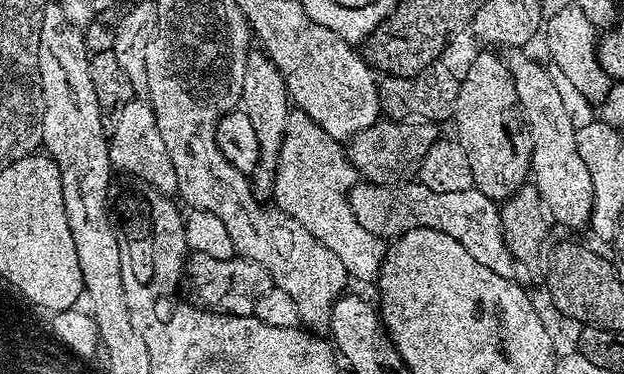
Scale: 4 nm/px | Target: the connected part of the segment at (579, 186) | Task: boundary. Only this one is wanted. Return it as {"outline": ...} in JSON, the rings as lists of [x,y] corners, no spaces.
{"outline":[[[519,49],[512,50],[505,62],[517,89],[519,110],[531,134],[530,178],[544,212],[554,222],[556,219],[563,227],[586,228],[593,209],[593,177],[589,177],[589,169],[585,169],[585,161],[581,161],[581,153],[577,153],[576,131],[554,84],[554,74],[523,53]]]}

